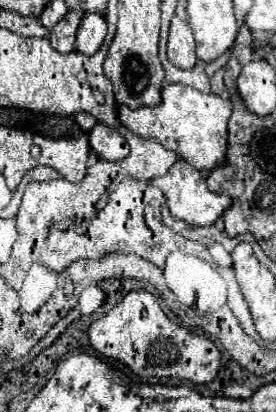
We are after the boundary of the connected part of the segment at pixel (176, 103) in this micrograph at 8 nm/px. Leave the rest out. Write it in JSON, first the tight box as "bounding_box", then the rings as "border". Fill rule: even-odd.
{"bounding_box":[118,83,232,171],"border":[[[174,83],[162,89],[162,103],[158,107],[128,109],[118,107],[120,121],[138,137],[152,137],[164,145],[164,149],[174,151],[180,159],[188,161],[200,171],[212,171],[218,165],[226,165],[228,151],[228,117],[232,113],[232,101],[222,99],[216,93],[200,93],[188,85]]]}

